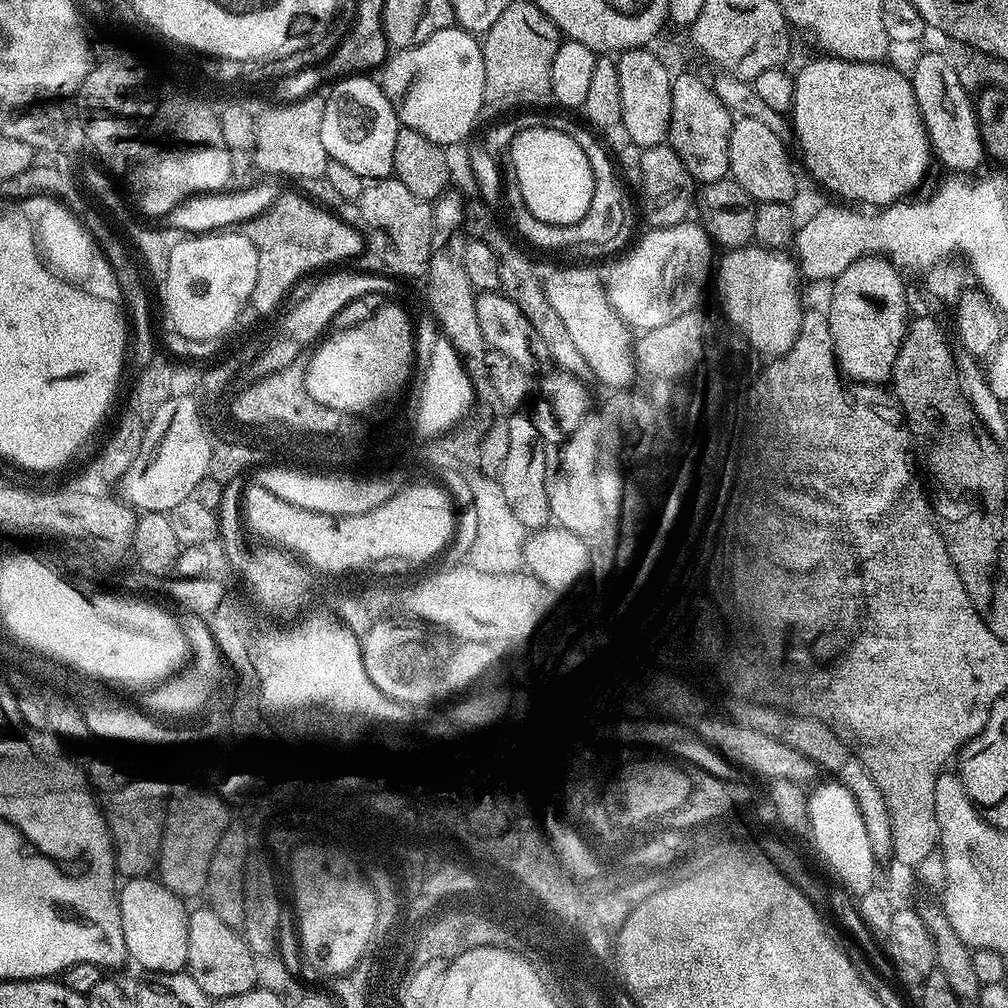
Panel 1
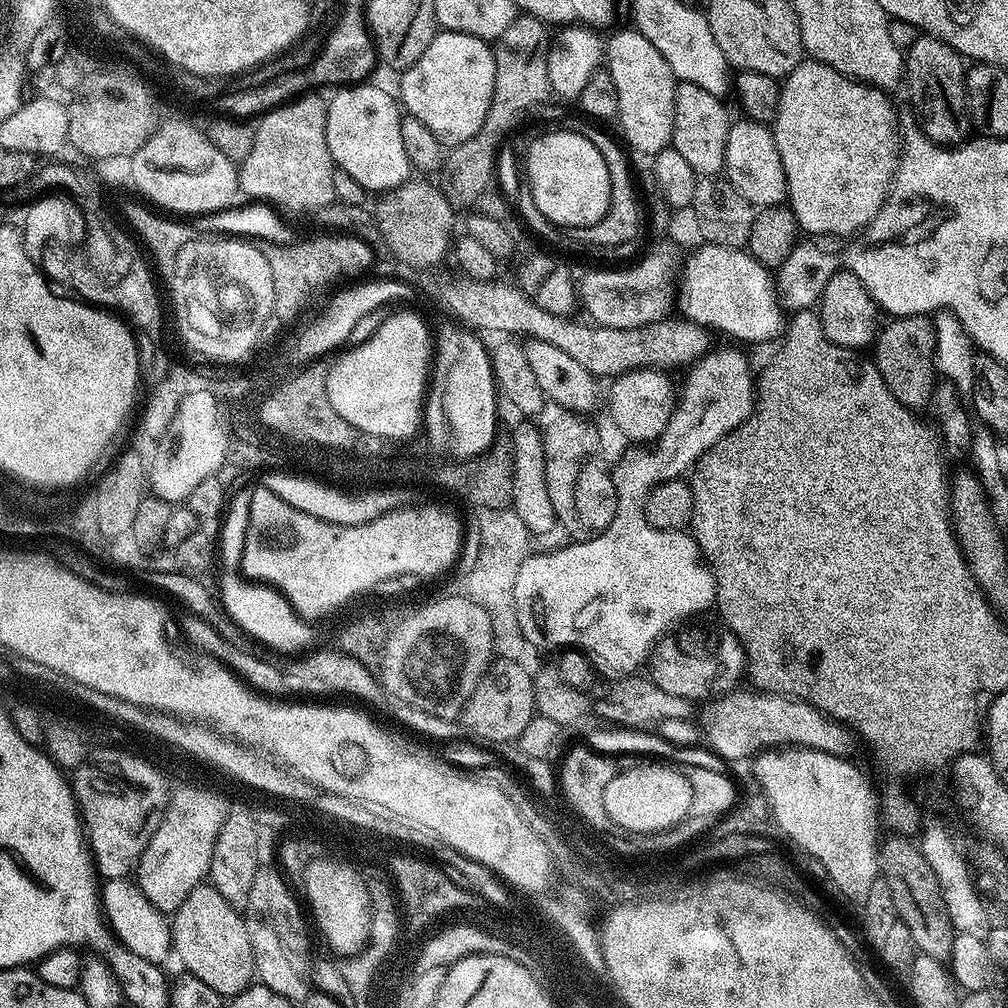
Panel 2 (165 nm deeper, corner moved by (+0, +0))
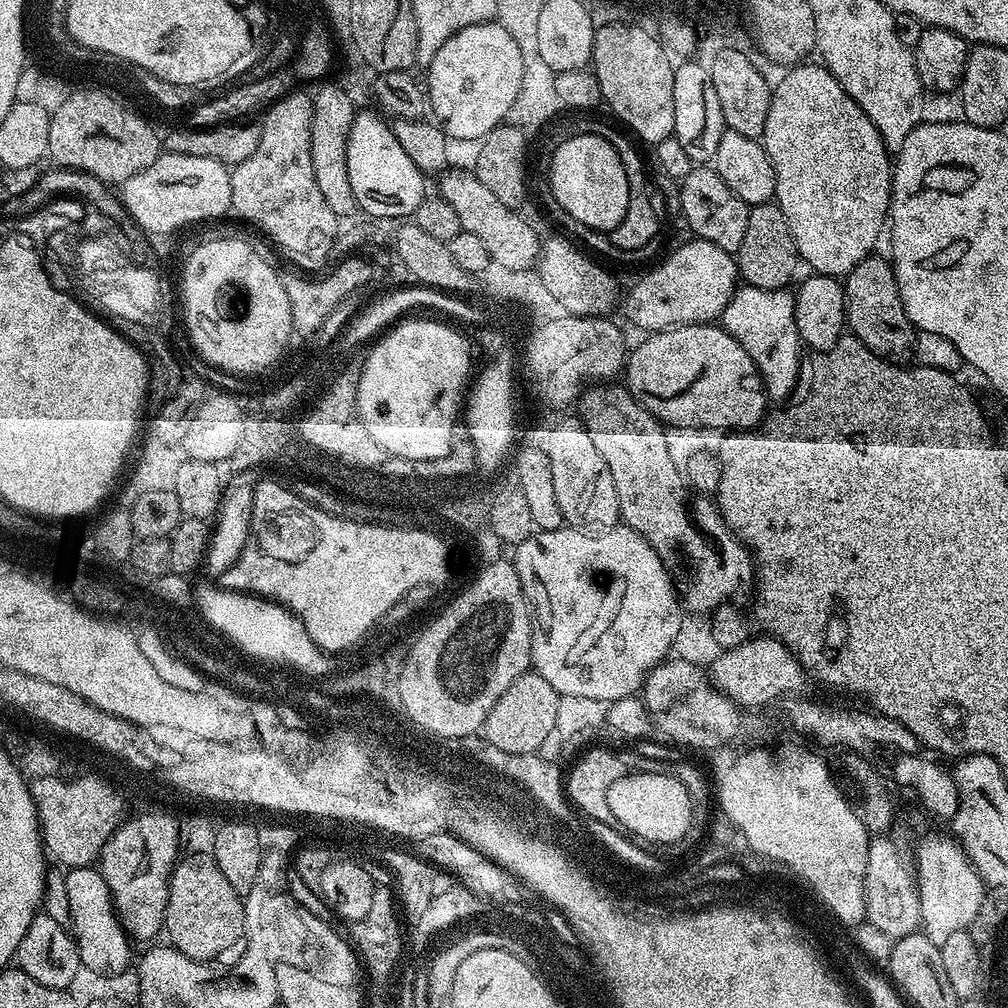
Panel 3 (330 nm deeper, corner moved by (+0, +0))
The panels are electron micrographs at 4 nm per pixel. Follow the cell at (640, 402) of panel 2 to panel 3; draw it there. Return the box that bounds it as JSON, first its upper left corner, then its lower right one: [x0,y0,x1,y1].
[626,323,770,430]

